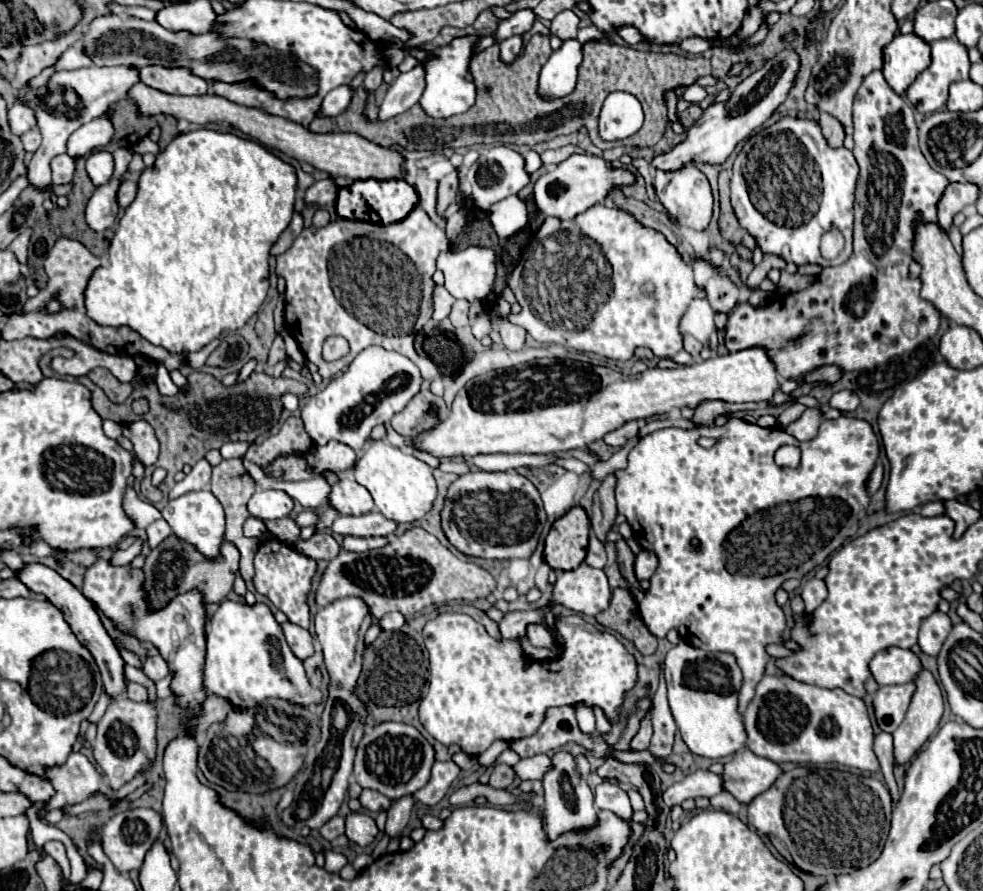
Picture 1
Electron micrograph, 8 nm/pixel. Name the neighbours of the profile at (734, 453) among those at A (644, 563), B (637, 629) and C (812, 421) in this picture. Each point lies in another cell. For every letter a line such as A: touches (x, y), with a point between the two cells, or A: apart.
A: touches (656, 559)
B: touches (645, 623)
C: touches (805, 440)

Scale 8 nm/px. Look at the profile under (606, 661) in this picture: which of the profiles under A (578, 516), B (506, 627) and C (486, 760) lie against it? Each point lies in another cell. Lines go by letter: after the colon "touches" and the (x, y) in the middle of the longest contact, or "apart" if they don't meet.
A: apart
B: touches (510, 638)
C: touches (492, 743)

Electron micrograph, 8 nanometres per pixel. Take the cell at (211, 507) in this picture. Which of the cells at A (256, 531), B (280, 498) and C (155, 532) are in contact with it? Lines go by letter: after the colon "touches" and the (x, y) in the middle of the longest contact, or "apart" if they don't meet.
A: apart
B: apart
C: touches (167, 523)

